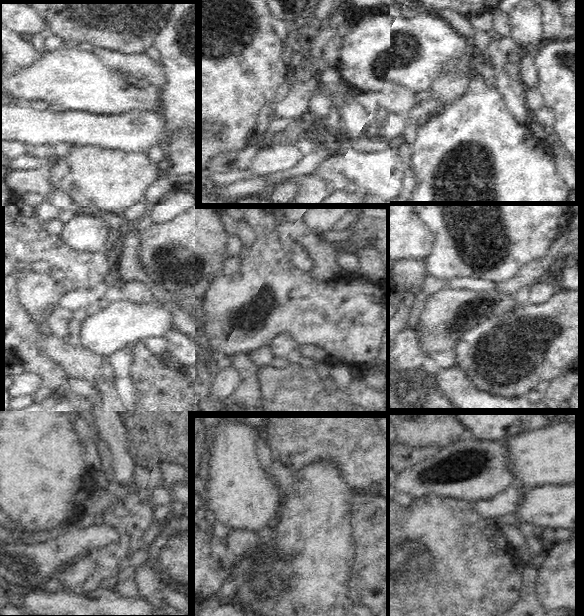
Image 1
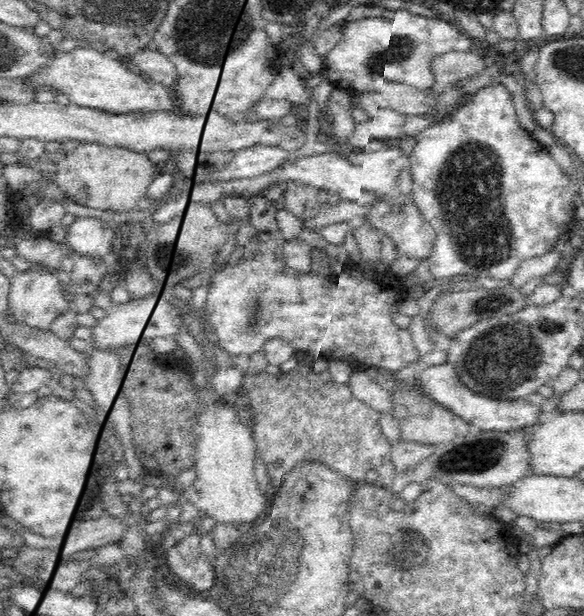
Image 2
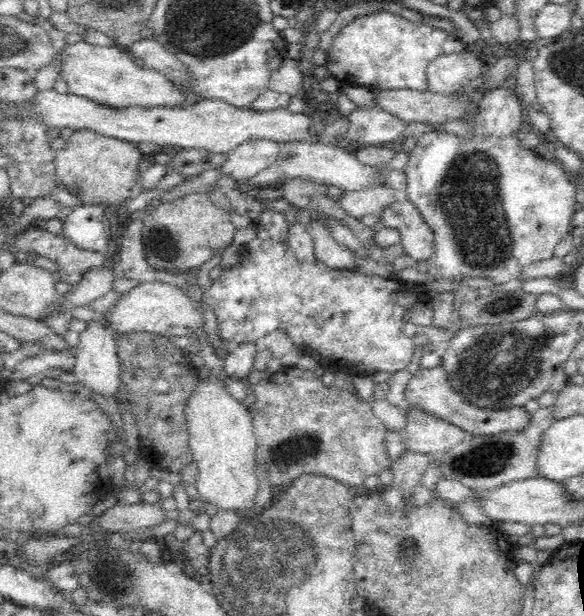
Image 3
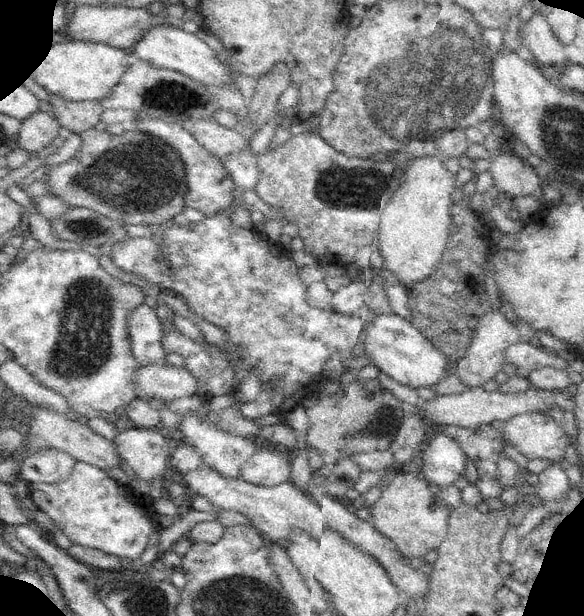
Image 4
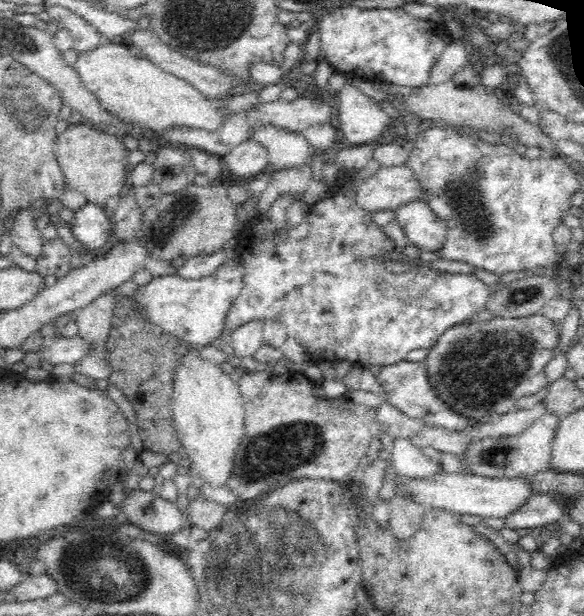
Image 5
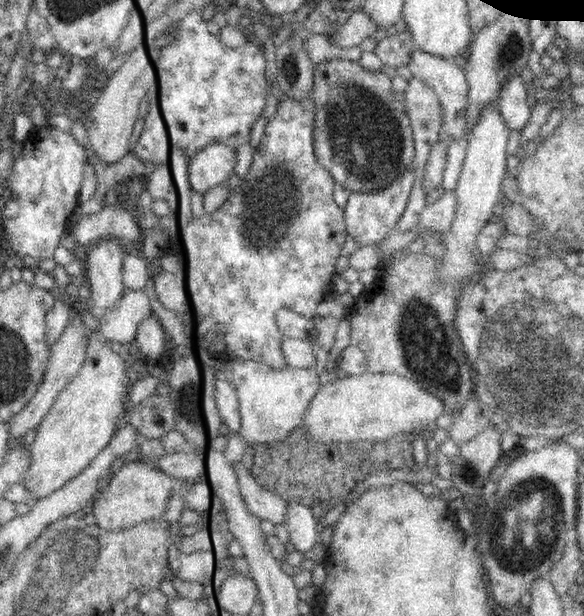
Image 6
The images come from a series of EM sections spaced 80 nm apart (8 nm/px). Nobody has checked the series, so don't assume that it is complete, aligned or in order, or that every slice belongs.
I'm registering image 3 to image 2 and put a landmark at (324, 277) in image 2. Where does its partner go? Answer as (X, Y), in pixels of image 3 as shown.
(329, 272)

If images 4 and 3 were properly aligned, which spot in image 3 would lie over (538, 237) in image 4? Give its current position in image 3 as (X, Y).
(98, 470)

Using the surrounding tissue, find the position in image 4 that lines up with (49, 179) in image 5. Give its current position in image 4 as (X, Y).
(459, 521)

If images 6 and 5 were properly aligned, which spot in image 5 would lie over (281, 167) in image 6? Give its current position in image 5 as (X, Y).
(433, 291)

